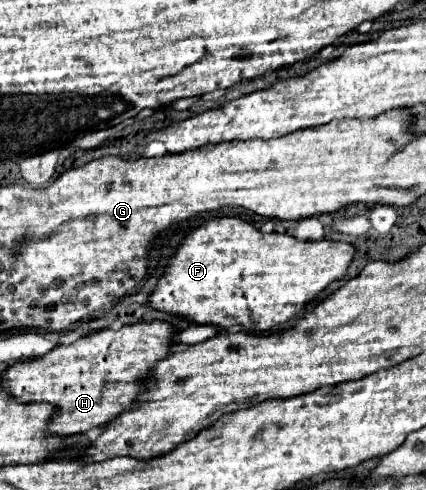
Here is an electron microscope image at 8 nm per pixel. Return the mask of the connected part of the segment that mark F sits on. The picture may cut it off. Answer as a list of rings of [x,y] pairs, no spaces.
[[[238,217],[210,219],[180,243],[150,297],[150,305],[172,315],[182,315],[194,323],[218,325],[224,331],[268,331],[306,313],[318,293],[346,275],[354,255],[356,245],[352,243],[328,239],[300,241],[288,233],[262,233]]]

